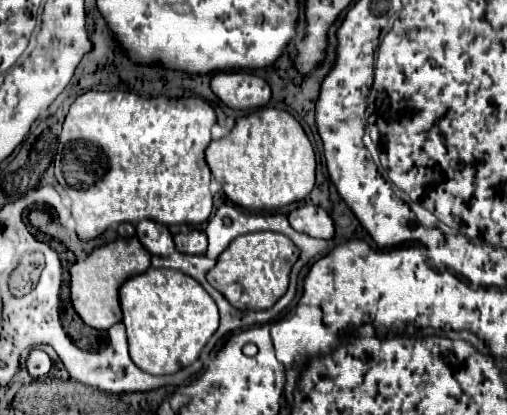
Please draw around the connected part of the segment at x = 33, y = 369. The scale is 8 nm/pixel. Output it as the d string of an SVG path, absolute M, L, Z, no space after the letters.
M34 348L34 350L28 354L28 358L26 358L26 368L28 368L30 376L38 378L38 376L44 376L44 374L50 372L52 360L50 360L50 356L48 356L44 350Z

